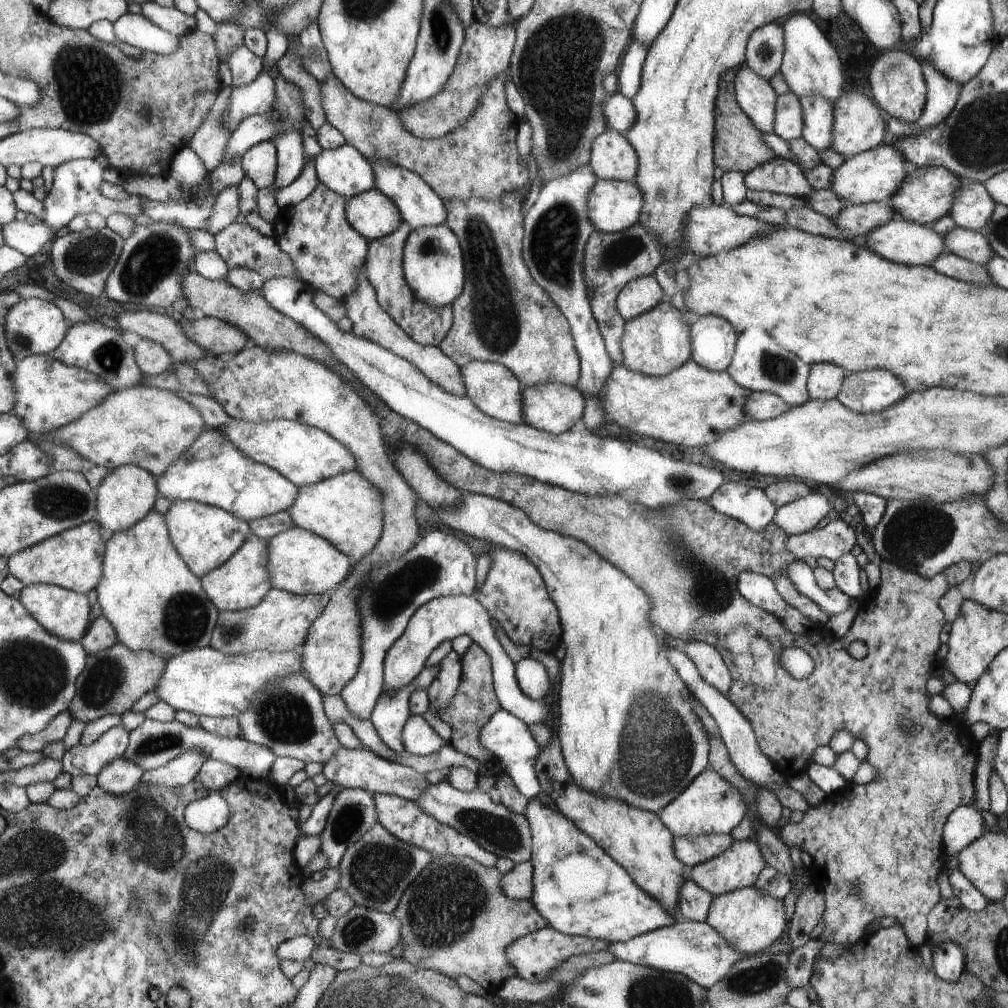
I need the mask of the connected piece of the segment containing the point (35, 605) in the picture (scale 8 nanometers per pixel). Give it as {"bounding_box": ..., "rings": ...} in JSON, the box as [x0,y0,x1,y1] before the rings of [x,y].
{"bounding_box":[22,584,92,641],"rings":[[[30,584],[22,590],[22,602],[28,610],[52,633],[64,640],[81,641],[90,629],[92,606],[87,594],[71,591],[58,585]]]}

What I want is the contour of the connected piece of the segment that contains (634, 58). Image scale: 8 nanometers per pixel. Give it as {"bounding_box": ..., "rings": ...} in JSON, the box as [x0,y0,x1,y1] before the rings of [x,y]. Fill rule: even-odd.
{"bounding_box":[616,39,646,99],"rings":[[[632,39],[616,71],[618,93],[622,94],[622,96],[631,99],[640,90],[640,84],[642,84],[642,67],[646,55],[646,46],[642,42]]]}

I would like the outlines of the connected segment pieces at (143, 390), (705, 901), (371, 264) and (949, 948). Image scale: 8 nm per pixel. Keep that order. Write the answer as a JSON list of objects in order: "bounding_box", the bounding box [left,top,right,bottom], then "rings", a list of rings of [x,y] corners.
[{"bounding_box":[30,385,208,477],"rings":[[[135,385],[114,392],[80,420],[49,433],[31,432],[30,439],[36,443],[44,436],[50,436],[56,444],[72,446],[96,465],[107,466],[115,471],[121,466],[132,464],[143,467],[157,477],[164,474],[168,466],[172,466],[172,462],[176,462],[180,454],[184,454],[192,442],[208,430],[200,410],[196,410],[176,392]]]},{"bounding_box":[679,877,714,922],"rings":[[[688,877],[680,888],[679,897],[679,916],[696,922],[706,921],[708,910],[711,910],[711,904],[714,901],[713,894]]]},{"bounding_box":[364,222,454,346],"rings":[[[402,222],[392,234],[371,240],[364,269],[366,269],[368,280],[374,287],[377,300],[384,312],[388,312],[394,318],[394,322],[399,324],[418,344],[439,346],[454,324],[454,311],[450,304],[428,306],[428,303],[416,298],[416,292],[408,286],[403,272],[403,256],[404,244],[410,232],[412,232],[411,226]]]},{"bounding_box":[932,942,965,982],"rings":[[[956,942],[936,944],[932,950],[933,969],[946,982],[956,982],[965,970],[964,950]]]}]

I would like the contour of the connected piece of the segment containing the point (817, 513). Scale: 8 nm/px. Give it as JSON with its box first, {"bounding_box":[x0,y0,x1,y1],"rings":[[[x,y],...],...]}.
{"bounding_box":[774,494,832,534],"rings":[[[808,494],[777,507],[774,518],[776,526],[780,526],[786,534],[802,534],[816,528],[816,524],[832,510],[832,504],[825,494]]]}

